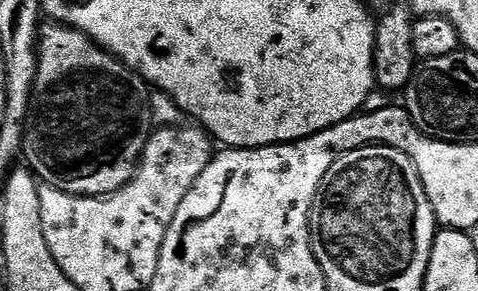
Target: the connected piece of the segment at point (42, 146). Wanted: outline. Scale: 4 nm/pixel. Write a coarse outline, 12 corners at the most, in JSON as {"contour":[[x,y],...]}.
{"contour":[[42,25],[25,139],[44,185],[98,198],[135,176],[145,79]]}

